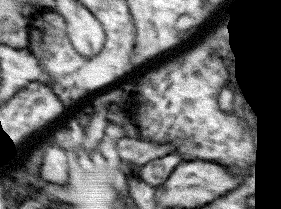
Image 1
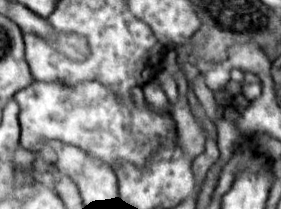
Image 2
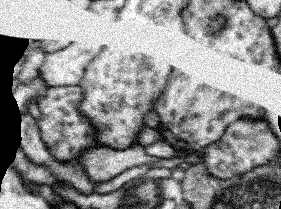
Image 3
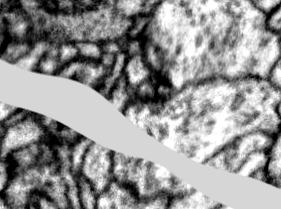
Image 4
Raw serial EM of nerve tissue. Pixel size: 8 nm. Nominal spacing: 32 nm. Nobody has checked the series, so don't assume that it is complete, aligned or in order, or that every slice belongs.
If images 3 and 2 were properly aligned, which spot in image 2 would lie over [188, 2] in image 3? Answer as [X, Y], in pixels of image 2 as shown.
[55, 77]

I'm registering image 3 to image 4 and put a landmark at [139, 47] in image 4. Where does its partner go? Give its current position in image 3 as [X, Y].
[180, 152]

